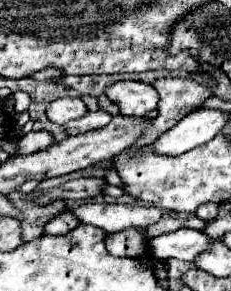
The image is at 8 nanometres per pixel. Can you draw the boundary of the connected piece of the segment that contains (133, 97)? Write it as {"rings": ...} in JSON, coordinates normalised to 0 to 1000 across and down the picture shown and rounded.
{"rings":[[[519,275],[494,282],[450,309],[476,351],[511,357],[519,392],[537,399],[623,399],[658,371],[675,371],[684,323],[658,309],[649,289],[580,282],[580,275]]]}

